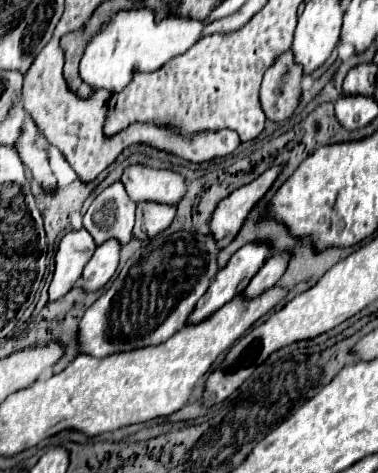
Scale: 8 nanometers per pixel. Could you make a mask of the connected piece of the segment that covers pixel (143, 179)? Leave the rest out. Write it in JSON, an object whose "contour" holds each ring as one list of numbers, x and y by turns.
{"contour":[[146,164,126,166,120,180,134,202,152,200,162,204,178,204,186,192,186,182,178,172,156,170]]}

